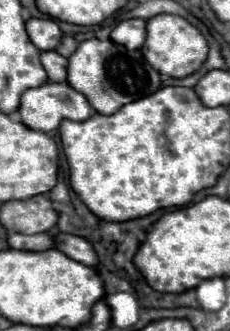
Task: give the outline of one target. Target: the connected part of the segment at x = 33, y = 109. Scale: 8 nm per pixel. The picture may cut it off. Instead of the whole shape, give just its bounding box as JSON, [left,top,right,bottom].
[19,82,93,132]

